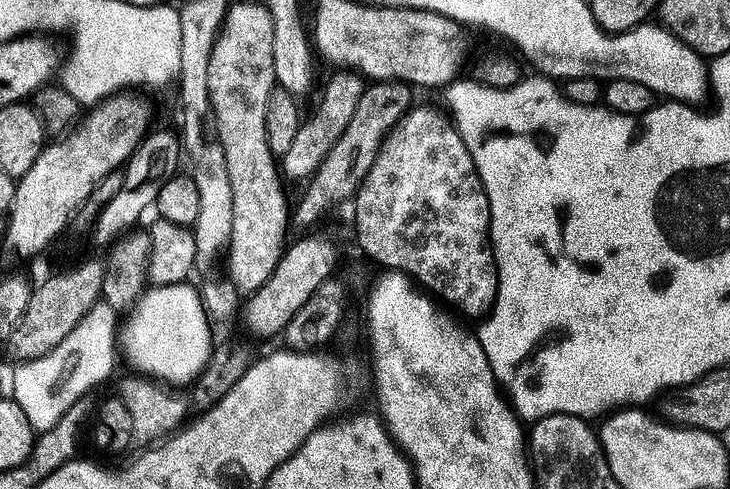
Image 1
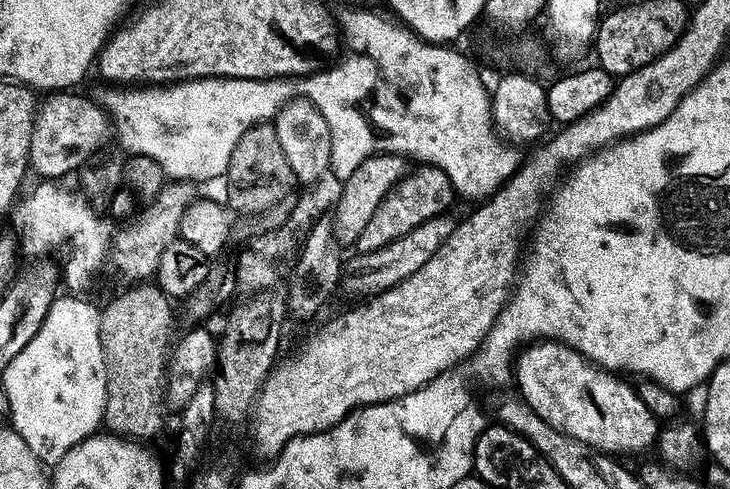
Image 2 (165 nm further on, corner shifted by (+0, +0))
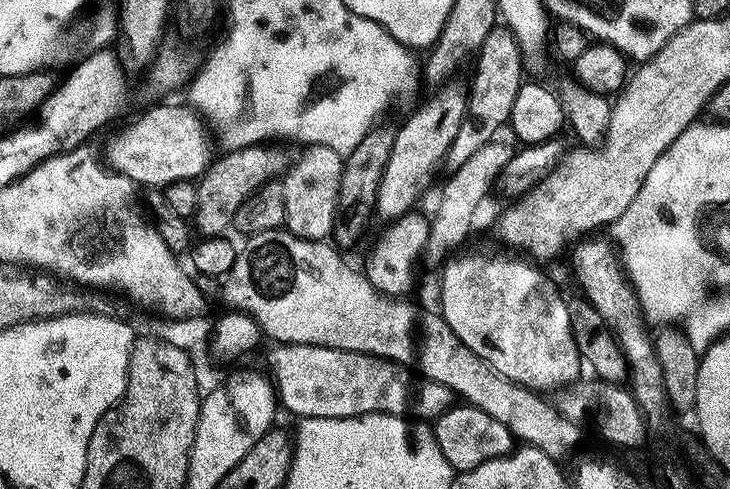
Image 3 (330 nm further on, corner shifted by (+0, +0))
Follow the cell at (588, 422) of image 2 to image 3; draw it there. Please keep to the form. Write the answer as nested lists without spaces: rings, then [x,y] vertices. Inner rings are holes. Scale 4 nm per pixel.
[[[460,256],[449,259],[443,265],[444,277],[440,280],[440,304],[444,321],[450,326],[450,330],[454,330],[454,334],[460,339],[470,350],[474,350],[474,354],[478,354],[478,358],[482,358],[492,367],[500,376],[504,376],[508,380],[512,380],[516,384],[521,384],[523,388],[530,388],[537,394],[555,393],[561,386],[567,385],[570,378],[567,372],[576,372],[582,368],[580,351],[576,345],[574,332],[572,330],[572,311],[569,301],[564,301],[564,296],[539,272],[533,263],[520,260],[495,260],[492,256]]]

